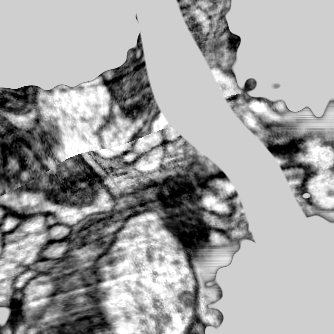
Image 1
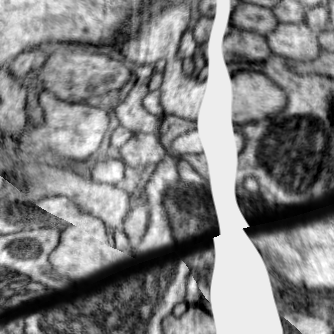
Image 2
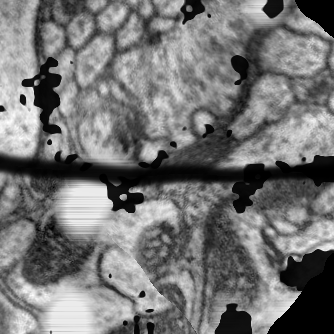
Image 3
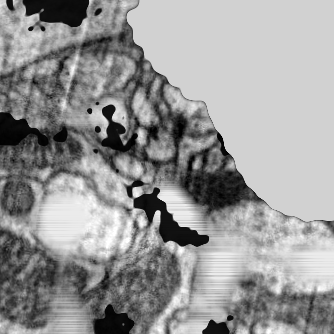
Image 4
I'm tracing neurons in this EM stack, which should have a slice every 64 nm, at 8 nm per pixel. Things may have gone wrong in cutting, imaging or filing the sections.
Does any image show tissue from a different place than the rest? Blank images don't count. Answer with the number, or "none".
none

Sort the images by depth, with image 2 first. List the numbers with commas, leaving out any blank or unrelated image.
2, 4, 1, 3

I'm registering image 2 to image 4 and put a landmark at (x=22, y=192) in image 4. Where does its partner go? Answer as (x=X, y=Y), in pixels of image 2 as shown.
(x=31, y=245)

